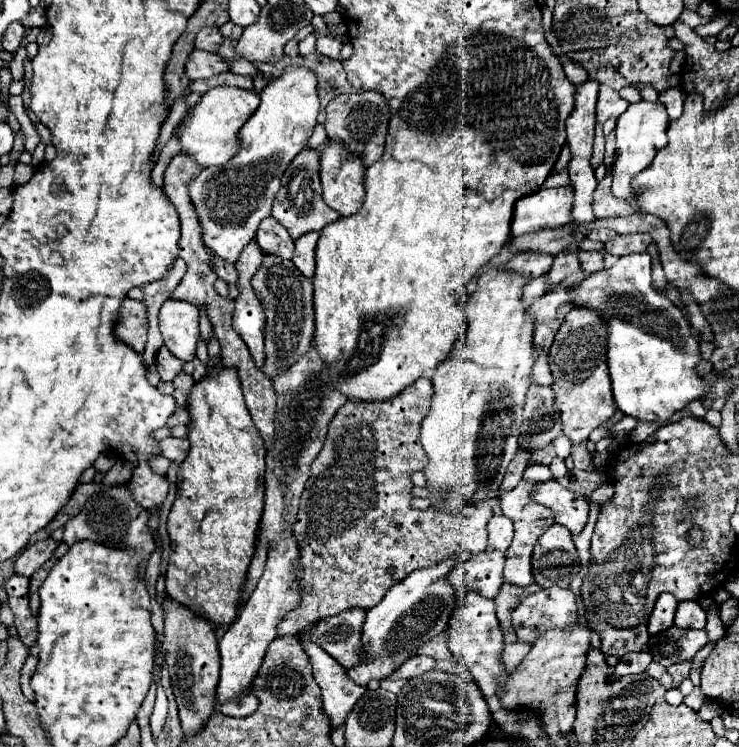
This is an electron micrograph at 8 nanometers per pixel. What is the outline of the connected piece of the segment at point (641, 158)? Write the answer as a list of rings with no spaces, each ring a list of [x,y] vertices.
[[[651,101],[631,103],[627,107],[627,111],[623,115],[619,115],[619,121],[615,127],[615,131],[617,131],[617,157],[613,163],[613,185],[611,185],[611,191],[617,197],[629,199],[629,201],[633,199],[631,181],[639,171],[643,171],[653,161],[657,151],[661,147],[665,147],[667,125],[669,125],[667,111],[665,111],[663,103],[659,103],[659,101],[655,101],[655,103],[651,103]]]

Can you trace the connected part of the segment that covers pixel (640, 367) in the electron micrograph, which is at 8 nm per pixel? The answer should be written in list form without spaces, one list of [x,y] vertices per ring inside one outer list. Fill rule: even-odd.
[[[639,253],[639,255],[627,255],[627,257],[619,257],[615,261],[615,265],[611,265],[609,269],[601,269],[597,273],[591,273],[589,277],[585,277],[585,281],[581,281],[581,285],[575,285],[573,289],[569,289],[569,293],[573,295],[573,305],[575,307],[585,307],[585,309],[595,309],[597,313],[601,313],[601,317],[607,323],[607,365],[609,365],[609,375],[611,375],[611,383],[613,383],[613,397],[617,407],[631,417],[637,417],[641,421],[665,421],[667,417],[671,417],[675,411],[681,411],[689,401],[699,399],[701,395],[705,395],[709,391],[709,385],[695,373],[695,365],[699,361],[699,345],[691,333],[691,327],[687,323],[687,319],[681,315],[681,311],[659,291],[653,289],[651,285],[651,257],[647,253]]]

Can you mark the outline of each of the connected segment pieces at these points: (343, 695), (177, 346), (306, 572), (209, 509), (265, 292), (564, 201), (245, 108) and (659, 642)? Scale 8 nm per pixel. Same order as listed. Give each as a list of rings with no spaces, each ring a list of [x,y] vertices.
[[[301,641],[301,645],[313,663],[313,677],[321,687],[323,711],[331,721],[331,729],[339,729],[345,725],[349,709],[365,693],[365,687],[349,681],[345,669],[315,643]]]
[[[167,299],[159,309],[159,325],[169,351],[183,361],[191,361],[199,337],[199,309],[187,301]]]
[[[421,377],[419,381],[415,381],[413,385],[409,385],[405,391],[401,391],[401,395],[393,397],[391,401],[375,401],[375,403],[355,403],[355,401],[347,401],[339,411],[337,415],[333,417],[331,425],[329,425],[329,433],[327,433],[327,441],[321,449],[321,453],[315,457],[313,465],[311,465],[311,477],[305,485],[305,491],[301,495],[301,503],[299,503],[299,513],[297,513],[297,523],[293,527],[293,535],[297,539],[297,545],[299,545],[299,569],[303,571],[301,579],[295,581],[295,587],[301,589],[301,603],[297,609],[293,609],[289,615],[285,615],[281,619],[281,623],[277,625],[277,635],[279,637],[285,637],[285,635],[299,635],[299,631],[303,631],[307,625],[313,625],[317,623],[319,619],[325,619],[325,617],[331,617],[331,615],[337,615],[341,611],[347,611],[347,609],[353,609],[353,607],[361,607],[361,609],[371,609],[375,607],[383,595],[389,591],[389,587],[397,581],[401,581],[409,571],[415,571],[415,569],[421,569],[421,567],[431,567],[435,563],[441,563],[453,555],[461,557],[465,553],[469,553],[469,557],[475,557],[479,553],[485,551],[487,547],[487,521],[491,519],[493,515],[493,503],[495,499],[491,501],[485,501],[483,505],[479,507],[471,507],[467,505],[463,509],[461,515],[445,515],[445,513],[437,513],[437,511],[415,511],[411,509],[411,489],[413,489],[413,483],[409,479],[409,473],[413,471],[419,471],[425,467],[427,463],[427,457],[425,457],[425,451],[421,447],[421,441],[419,441],[419,425],[423,421],[423,417],[427,415],[429,407],[431,407],[431,395],[433,395],[433,385],[431,385],[431,379],[427,377]]]
[[[221,363],[209,369],[201,381],[195,381],[187,399],[187,411],[191,415],[191,421],[187,423],[187,439],[191,449],[177,473],[177,499],[167,521],[167,533],[171,539],[171,565],[167,565],[165,585],[169,597],[187,605],[199,613],[199,617],[207,617],[215,625],[231,625],[237,617],[239,589],[255,553],[257,529],[263,513],[265,447],[243,401],[237,369],[223,367]]]
[[[265,253],[261,267],[251,279],[251,285],[265,309],[267,327],[265,327],[265,365],[263,371],[267,377],[275,377],[279,371],[285,371],[297,359],[301,359],[311,349],[313,339],[313,285],[311,281],[295,267],[293,261]]]
[[[539,189],[531,195],[521,197],[513,209],[513,235],[523,235],[543,227],[561,227],[571,221],[573,189]]]
[[[237,87],[209,89],[205,95],[201,95],[201,101],[193,107],[193,113],[181,121],[175,133],[175,137],[181,141],[181,151],[191,155],[193,161],[199,163],[201,167],[227,163],[229,157],[233,157],[237,151],[235,145],[237,131],[255,113],[257,107],[259,107],[259,95],[253,91]]]
[[[673,625],[649,639],[649,653],[657,663],[669,667],[673,663],[693,661],[707,641],[707,629],[681,629]]]

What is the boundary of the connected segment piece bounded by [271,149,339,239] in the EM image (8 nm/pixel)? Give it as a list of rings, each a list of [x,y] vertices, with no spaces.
[[[303,149],[287,167],[283,173],[281,189],[273,201],[273,217],[291,233],[293,239],[297,239],[303,233],[309,231],[321,231],[325,225],[339,219],[339,213],[333,211],[325,201],[321,199],[321,181],[319,181],[319,149]]]

